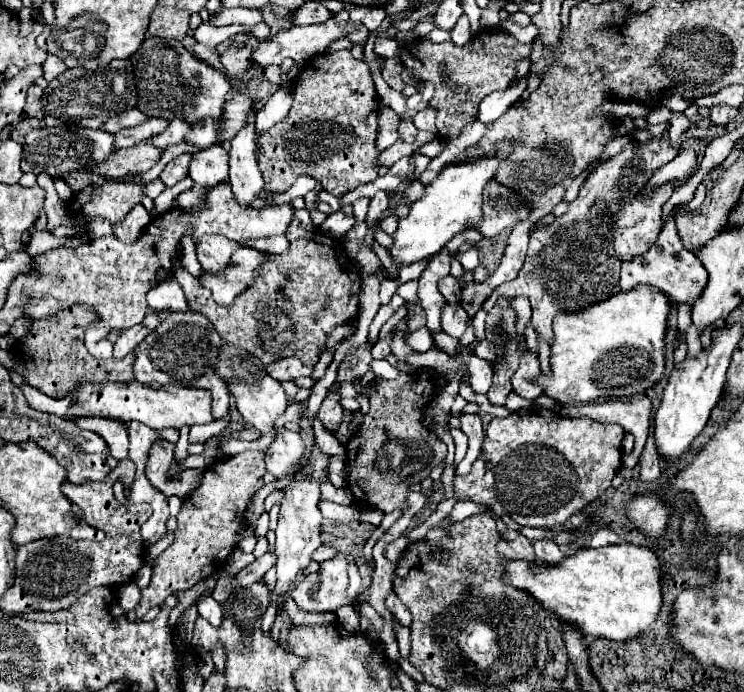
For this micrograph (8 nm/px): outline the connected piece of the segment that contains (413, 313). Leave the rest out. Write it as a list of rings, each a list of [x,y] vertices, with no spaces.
[[[407,303],[407,323],[409,323],[409,327],[407,327],[405,333],[411,333],[411,331],[415,331],[419,327],[425,327],[425,313],[419,307],[419,303],[417,305]]]

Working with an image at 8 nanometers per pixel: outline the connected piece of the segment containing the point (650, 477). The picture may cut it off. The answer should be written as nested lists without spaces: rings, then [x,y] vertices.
[[[653,423],[649,427],[645,449],[643,449],[641,457],[639,457],[639,467],[641,467],[641,479],[643,481],[655,481],[661,475],[659,453],[657,453],[657,445],[655,445],[655,439],[653,439]]]

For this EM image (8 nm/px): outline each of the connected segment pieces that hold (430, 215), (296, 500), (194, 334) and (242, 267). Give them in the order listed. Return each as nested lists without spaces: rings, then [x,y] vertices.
[[[503,143],[497,157],[477,163],[449,165],[439,177],[425,185],[425,193],[409,207],[409,215],[399,221],[397,231],[393,233],[393,245],[387,249],[397,267],[407,267],[421,259],[435,255],[445,243],[449,243],[457,233],[465,231],[467,221],[479,221],[481,213],[481,191],[495,175],[495,169],[503,161],[503,155],[511,151],[513,143]]]
[[[311,471],[305,473],[299,479],[293,479],[285,489],[283,489],[285,497],[281,501],[281,511],[279,511],[279,523],[275,529],[277,535],[277,543],[275,543],[275,551],[277,551],[277,587],[271,593],[271,599],[279,603],[279,615],[273,623],[271,629],[271,637],[279,643],[285,645],[285,637],[289,633],[289,629],[293,627],[291,619],[283,613],[281,609],[281,597],[277,593],[289,593],[289,585],[293,583],[295,577],[299,577],[299,573],[311,563],[311,553],[321,545],[321,531],[319,531],[319,523],[321,523],[321,511],[317,509],[319,503],[319,483],[311,477]]]
[[[177,311],[169,313],[161,325],[151,331],[135,349],[133,361],[133,375],[137,381],[143,383],[157,383],[157,385],[183,385],[183,387],[203,387],[213,395],[213,409],[215,419],[221,419],[229,411],[231,393],[215,373],[211,373],[211,365],[215,357],[219,357],[219,347],[223,339],[215,333],[215,327],[207,323],[207,319],[193,311]]]
[[[239,247],[231,255],[231,261],[223,271],[219,271],[219,273],[203,271],[201,285],[213,293],[213,297],[215,297],[215,301],[219,301],[219,305],[231,305],[231,301],[243,289],[247,289],[247,285],[251,285],[251,279],[255,279],[255,269],[259,265],[263,265],[263,261],[265,261],[263,251]]]

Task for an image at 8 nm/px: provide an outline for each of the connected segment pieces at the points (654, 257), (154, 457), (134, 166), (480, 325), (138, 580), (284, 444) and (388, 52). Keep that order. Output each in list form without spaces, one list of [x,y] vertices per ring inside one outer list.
[[[673,211],[667,215],[667,221],[665,221],[663,231],[657,239],[657,245],[653,245],[647,253],[633,257],[631,261],[621,263],[619,287],[623,291],[629,291],[639,283],[657,287],[659,291],[663,291],[669,299],[673,299],[677,303],[687,303],[687,301],[695,303],[703,293],[703,285],[707,285],[707,271],[703,269],[701,261],[689,249],[685,249],[681,239],[679,239],[677,225],[675,225],[675,219],[673,219]]]
[[[155,441],[149,449],[149,459],[145,465],[145,475],[153,487],[157,487],[165,495],[173,495],[173,481],[167,479],[167,469],[173,461],[173,443],[169,441]]]
[[[141,143],[129,149],[115,149],[103,163],[91,167],[93,177],[123,177],[129,173],[147,173],[161,157],[161,151],[149,143]]]
[[[480,309],[473,319],[474,333],[480,342],[485,339],[485,319],[486,312],[483,309]]]
[[[144,562],[143,566],[136,573],[133,581],[137,584],[140,589],[144,589],[150,583],[151,573],[151,565],[147,562]]]
[[[281,429],[265,451],[265,467],[275,477],[285,477],[305,455],[305,441],[299,433]]]
[[[377,37],[377,39],[385,39],[385,41],[379,43],[379,49],[375,49],[375,45],[373,45],[375,55],[379,55],[379,57],[397,57],[397,55],[399,55],[401,45],[399,45],[395,39],[389,39],[389,37]]]

